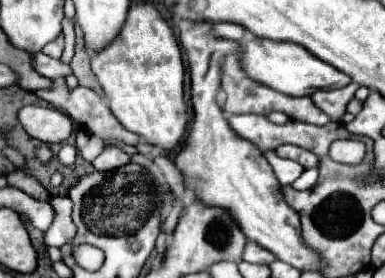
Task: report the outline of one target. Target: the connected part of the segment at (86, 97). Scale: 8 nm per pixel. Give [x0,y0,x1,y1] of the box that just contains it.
[36,79,140,147]

